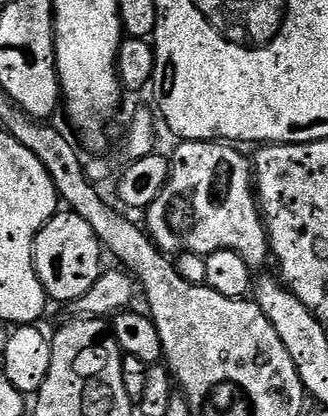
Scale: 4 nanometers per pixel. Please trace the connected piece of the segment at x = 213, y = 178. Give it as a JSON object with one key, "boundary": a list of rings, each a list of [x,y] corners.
{"boundary":[[[181,140],[176,144],[167,184],[147,211],[149,237],[164,250],[175,248],[177,252],[202,256],[230,250],[257,268],[265,257],[270,257],[271,243],[259,209],[250,159],[248,162],[236,145],[224,142]]]}

